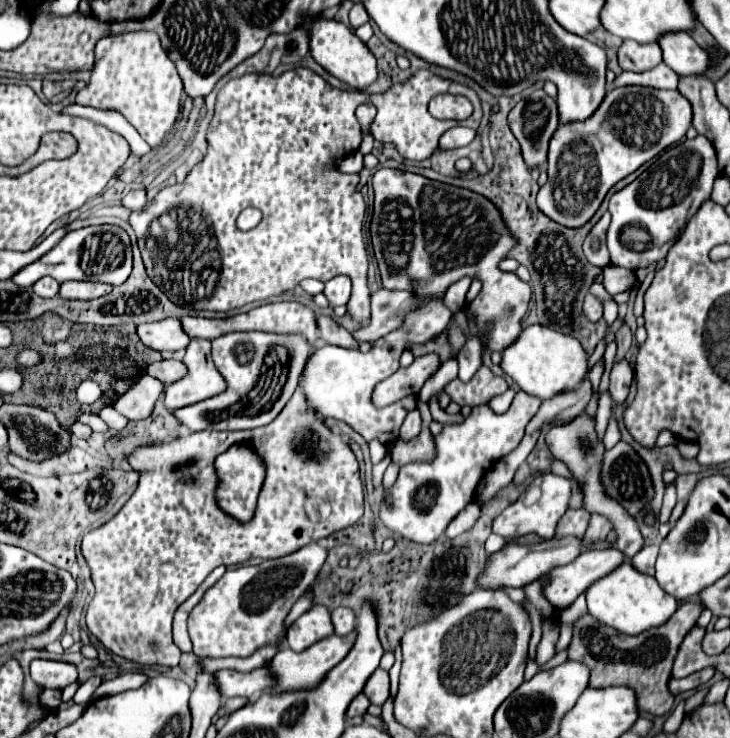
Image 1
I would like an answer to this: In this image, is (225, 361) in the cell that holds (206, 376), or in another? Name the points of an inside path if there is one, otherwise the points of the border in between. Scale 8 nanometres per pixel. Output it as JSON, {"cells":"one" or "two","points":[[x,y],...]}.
{"cells":"two","points":[[211,341],[212,359],[215,368],[218,369],[220,375],[224,377],[227,383],[227,389],[223,393],[220,393],[219,395],[212,397]]}

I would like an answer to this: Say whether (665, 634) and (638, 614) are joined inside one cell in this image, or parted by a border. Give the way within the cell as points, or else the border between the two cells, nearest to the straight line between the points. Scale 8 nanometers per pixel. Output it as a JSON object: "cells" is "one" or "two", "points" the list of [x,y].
{"cells":"two","points":[[587,614],[596,618],[599,622],[603,622],[604,625],[615,629],[618,633],[636,636],[644,631],[664,625],[676,613],[680,603]]}

